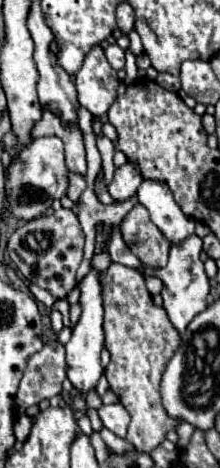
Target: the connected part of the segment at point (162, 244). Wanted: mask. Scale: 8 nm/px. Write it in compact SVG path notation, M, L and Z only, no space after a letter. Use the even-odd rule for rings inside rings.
M140 203L122 219L122 237L142 263L150 267L164 267L168 263L170 243L162 239L162 231L154 227L148 211Z

